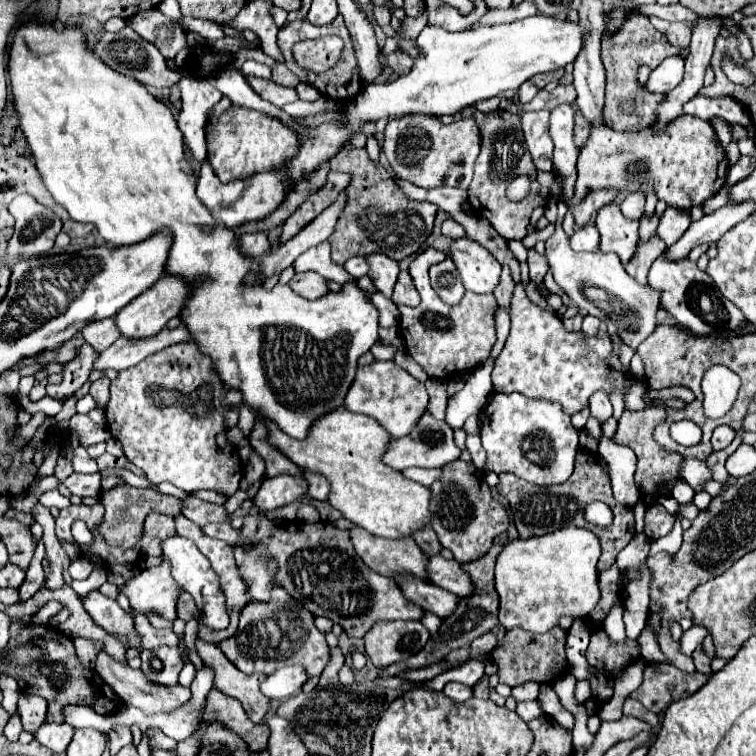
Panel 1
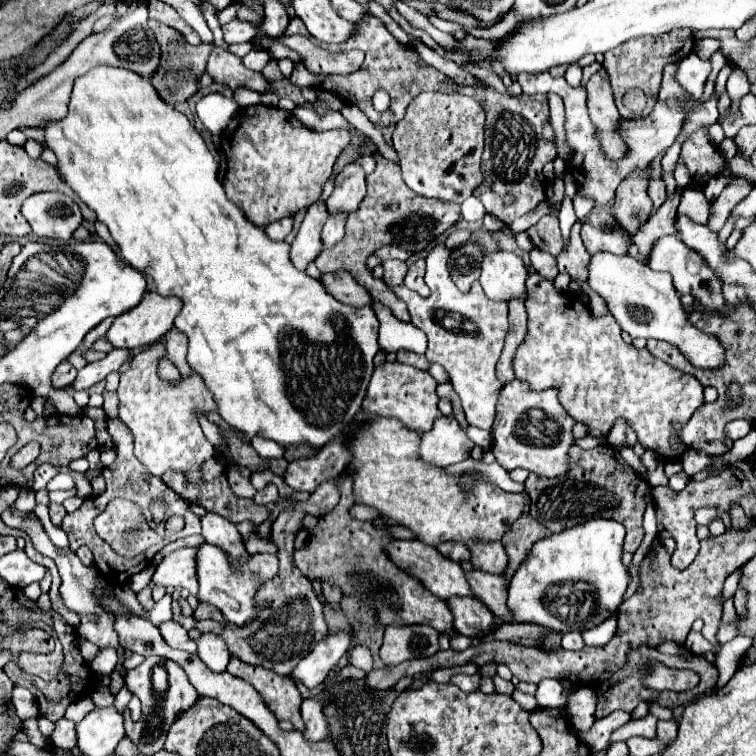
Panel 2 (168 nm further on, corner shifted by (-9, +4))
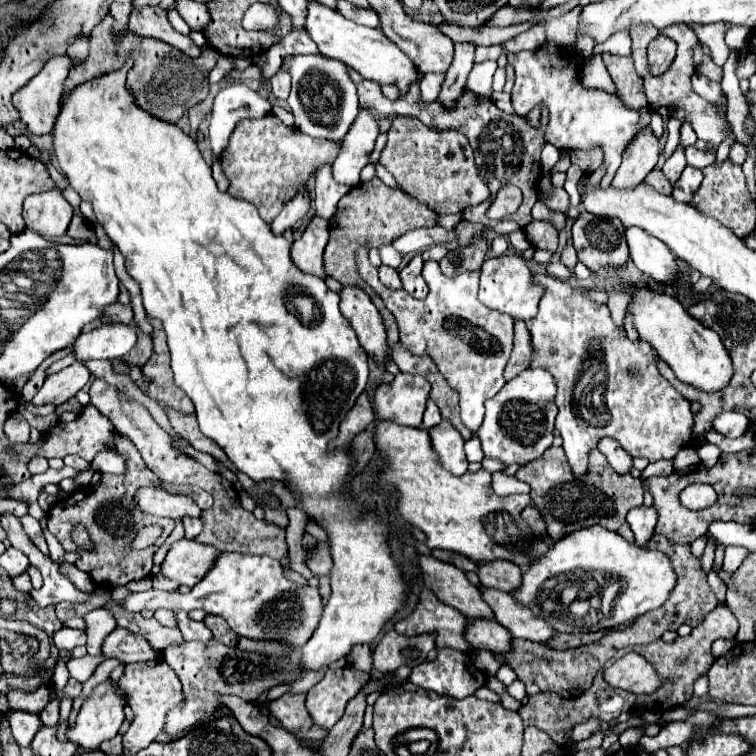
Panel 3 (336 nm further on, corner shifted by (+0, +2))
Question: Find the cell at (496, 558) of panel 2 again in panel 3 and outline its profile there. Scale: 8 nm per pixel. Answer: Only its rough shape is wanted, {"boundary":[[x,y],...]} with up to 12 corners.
{"boundary":[[507,560],[479,564],[483,586],[513,592],[521,570]]}

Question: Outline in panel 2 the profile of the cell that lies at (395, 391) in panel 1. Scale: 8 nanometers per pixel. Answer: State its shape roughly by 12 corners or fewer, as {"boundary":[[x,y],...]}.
{"boundary":[[384,362],[362,410],[428,432],[440,414],[426,370]]}

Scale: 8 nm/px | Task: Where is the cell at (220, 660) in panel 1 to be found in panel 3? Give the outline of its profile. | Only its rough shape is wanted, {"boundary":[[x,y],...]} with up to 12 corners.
{"boundary":[[283,694],[265,704],[269,714],[299,740],[321,742],[313,730],[305,694]]}

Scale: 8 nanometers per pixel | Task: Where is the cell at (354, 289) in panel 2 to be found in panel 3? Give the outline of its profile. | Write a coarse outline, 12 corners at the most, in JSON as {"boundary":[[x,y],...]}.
{"boundary":[[357,286],[339,292],[341,314],[363,350],[387,362],[383,320]]}

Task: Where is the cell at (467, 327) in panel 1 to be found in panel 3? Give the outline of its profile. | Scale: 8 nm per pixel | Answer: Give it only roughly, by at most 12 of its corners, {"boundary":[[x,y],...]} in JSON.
{"boundary":[[427,260],[425,300],[361,278],[401,344],[431,356],[477,432],[505,384],[513,318],[477,300],[479,272],[451,280]]}

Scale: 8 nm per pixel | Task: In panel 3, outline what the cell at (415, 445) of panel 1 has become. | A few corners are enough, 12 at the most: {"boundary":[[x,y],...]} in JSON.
{"boundary":[[449,420],[429,428],[439,464],[467,472],[463,436]]}

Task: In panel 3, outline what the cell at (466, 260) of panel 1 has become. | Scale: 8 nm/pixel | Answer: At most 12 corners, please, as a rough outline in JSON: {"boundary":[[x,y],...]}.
{"boundary":[[517,254],[487,258],[479,300],[529,320],[543,290]]}

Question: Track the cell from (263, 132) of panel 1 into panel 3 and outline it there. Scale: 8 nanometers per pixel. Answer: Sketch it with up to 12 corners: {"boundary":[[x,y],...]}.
{"boundary":[[273,114],[235,126],[227,192],[265,222],[339,154]]}

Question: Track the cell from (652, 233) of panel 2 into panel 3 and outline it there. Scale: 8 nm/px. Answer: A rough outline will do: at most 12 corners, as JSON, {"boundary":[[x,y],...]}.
{"boundary":[[677,148],[673,156],[663,164],[663,174],[675,184],[687,162],[683,148]]}

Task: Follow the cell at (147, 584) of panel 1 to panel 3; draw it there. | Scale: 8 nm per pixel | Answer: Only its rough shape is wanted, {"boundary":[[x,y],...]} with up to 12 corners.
{"boundary":[[193,540],[169,548],[161,574],[193,588],[219,550]]}

